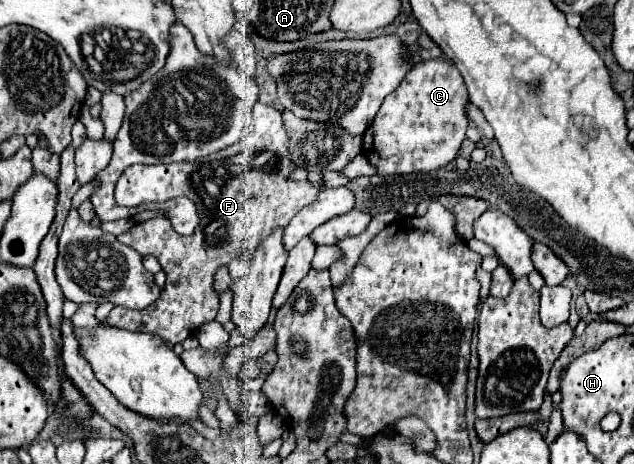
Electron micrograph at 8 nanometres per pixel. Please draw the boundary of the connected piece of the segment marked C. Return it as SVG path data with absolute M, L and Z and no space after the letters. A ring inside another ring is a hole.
M447 56L417 62L407 78L391 92L363 136L363 150L379 174L429 172L447 166L465 138L467 90Z

